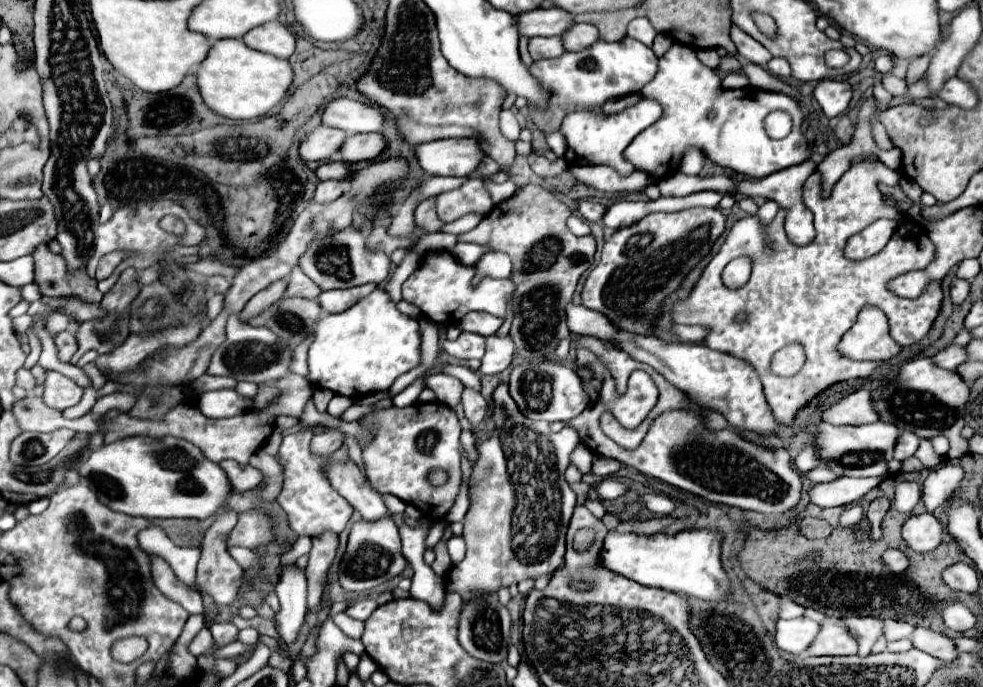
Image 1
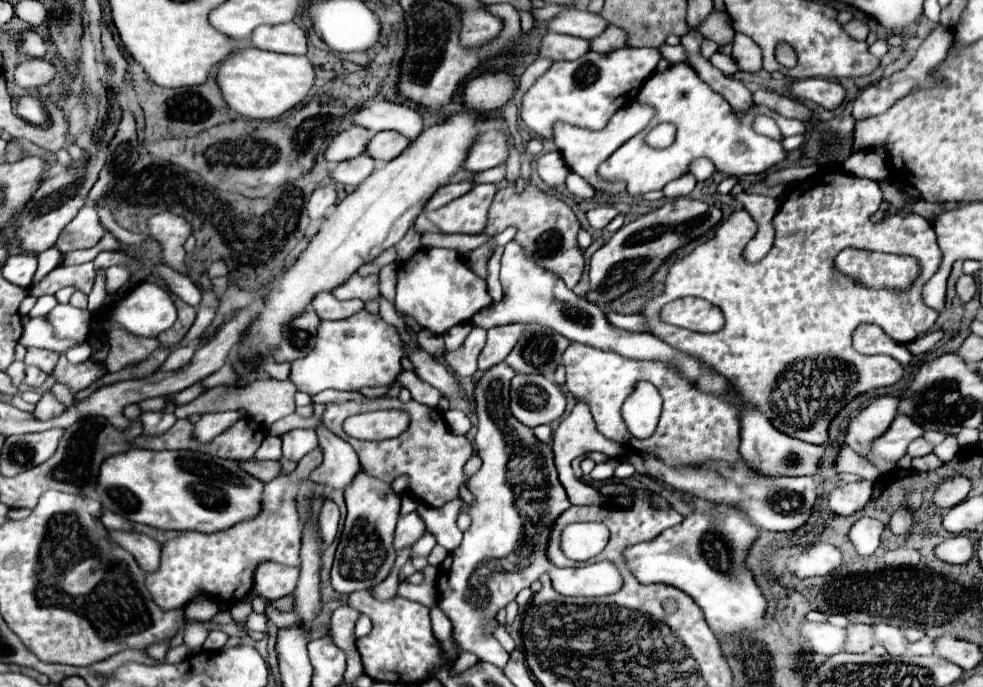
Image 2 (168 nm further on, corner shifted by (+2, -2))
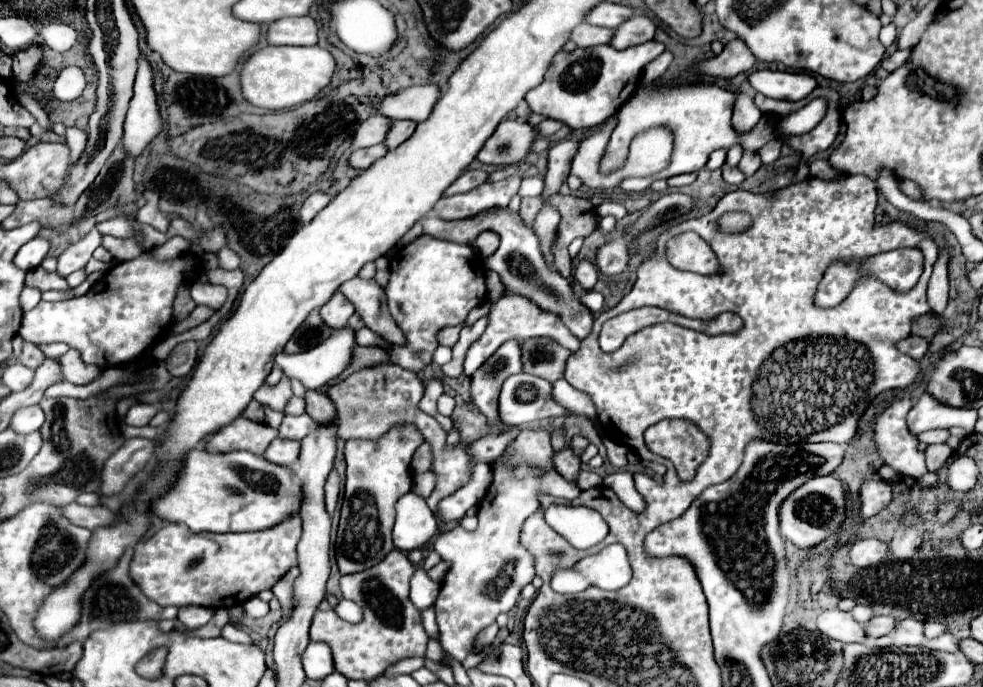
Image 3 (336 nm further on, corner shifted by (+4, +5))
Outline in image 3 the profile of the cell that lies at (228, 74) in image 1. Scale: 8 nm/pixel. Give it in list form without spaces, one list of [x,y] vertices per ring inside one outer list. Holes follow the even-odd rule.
[[[266,46],[250,54],[242,64],[242,94],[258,108],[284,110],[312,100],[324,86],[328,86],[334,72],[334,58],[320,46]]]

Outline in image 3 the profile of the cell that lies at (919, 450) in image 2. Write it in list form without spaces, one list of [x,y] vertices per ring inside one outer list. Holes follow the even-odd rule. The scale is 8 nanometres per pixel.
[[[928,430],[928,432],[922,432],[918,434],[918,442],[930,446],[930,444],[942,444],[946,438],[948,438],[948,430]]]

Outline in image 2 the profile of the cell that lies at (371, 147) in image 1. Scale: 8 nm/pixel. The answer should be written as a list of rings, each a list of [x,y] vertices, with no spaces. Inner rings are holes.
[[[380,131],[368,143],[366,153],[372,155],[376,161],[392,161],[408,145],[410,145],[410,139],[404,137],[404,135],[400,135],[398,131]]]

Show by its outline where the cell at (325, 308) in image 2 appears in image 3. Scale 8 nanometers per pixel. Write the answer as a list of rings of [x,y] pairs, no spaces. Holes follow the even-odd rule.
[[[338,290],[330,302],[326,302],[322,308],[320,308],[320,316],[322,320],[332,326],[332,328],[342,328],[346,326],[348,318],[354,314],[354,306],[350,300],[344,298],[344,294]]]

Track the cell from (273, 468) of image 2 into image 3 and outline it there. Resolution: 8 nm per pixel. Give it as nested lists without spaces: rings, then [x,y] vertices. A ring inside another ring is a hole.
[[[274,438],[274,442],[266,448],[262,454],[268,462],[274,462],[278,466],[294,466],[300,454],[300,442],[296,440],[284,440],[284,438]]]

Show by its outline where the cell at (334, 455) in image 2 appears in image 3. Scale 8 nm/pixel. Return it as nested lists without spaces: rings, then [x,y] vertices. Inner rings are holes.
[[[318,390],[306,392],[306,414],[310,414],[310,418],[314,418],[314,422],[320,426],[332,426],[336,422],[334,404],[326,394],[320,394]]]

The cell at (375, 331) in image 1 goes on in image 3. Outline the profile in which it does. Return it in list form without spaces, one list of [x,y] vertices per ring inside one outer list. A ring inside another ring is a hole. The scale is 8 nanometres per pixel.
[[[344,326],[344,328],[332,330],[332,334],[330,334],[330,338],[326,338],[326,342],[320,342],[318,346],[314,346],[310,350],[304,350],[304,352],[298,352],[298,354],[284,354],[284,352],[278,354],[276,364],[282,368],[282,372],[288,378],[296,378],[308,390],[314,390],[314,388],[320,388],[322,384],[330,382],[332,378],[338,378],[346,370],[346,366],[354,358],[352,346],[356,346],[356,332],[348,326]]]

